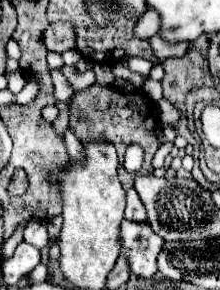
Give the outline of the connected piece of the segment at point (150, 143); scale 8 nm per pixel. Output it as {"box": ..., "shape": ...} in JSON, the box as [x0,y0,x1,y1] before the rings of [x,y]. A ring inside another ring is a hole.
{"box":[69,85,159,189],"shape":[[[93,85],[81,93],[77,93],[71,101],[71,119],[69,119],[75,135],[79,137],[79,141],[91,141],[91,139],[99,139],[105,137],[111,143],[115,143],[117,153],[119,153],[119,181],[123,185],[123,189],[133,187],[133,179],[137,175],[151,175],[153,173],[153,165],[151,159],[155,155],[155,151],[159,149],[159,139],[155,137],[153,129],[157,127],[157,107],[153,101],[149,101],[143,95],[135,93],[135,95],[123,95],[121,91],[117,91],[115,87],[101,87],[101,85]],[[131,143],[137,143],[143,147],[145,151],[145,161],[139,173],[129,173],[123,167],[123,155],[127,151],[127,147]]]}

